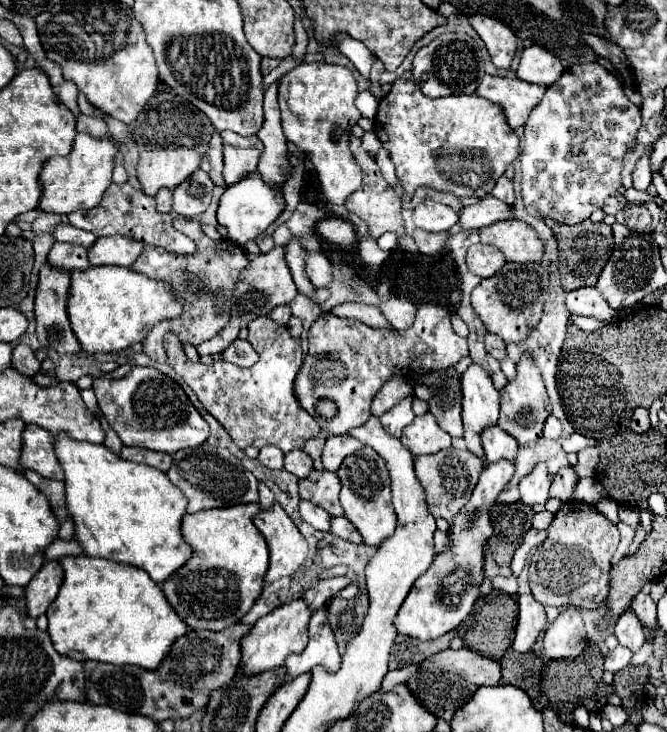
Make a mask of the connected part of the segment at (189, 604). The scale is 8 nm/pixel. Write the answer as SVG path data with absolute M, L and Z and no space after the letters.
M250 503L184 515L182 537L194 555L162 583L162 591L192 631L222 631L238 623L262 593L268 547L252 521L260 511L258 503Z

